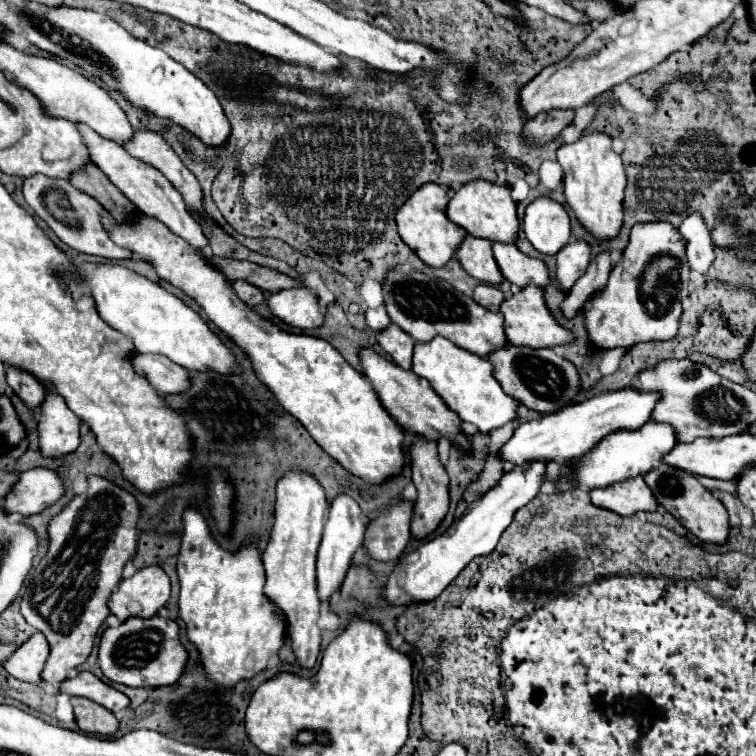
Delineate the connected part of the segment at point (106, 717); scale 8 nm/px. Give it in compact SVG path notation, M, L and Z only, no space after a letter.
M72 697L72 707L74 707L74 715L80 731L96 733L96 735L114 735L118 731L116 715L96 705L94 701Z

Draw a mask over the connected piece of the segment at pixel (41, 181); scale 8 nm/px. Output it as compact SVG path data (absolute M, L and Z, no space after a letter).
M32 175L24 179L24 199L26 203L34 209L34 213L46 221L46 225L72 249L88 253L88 255L98 255L98 257L108 257L108 259L120 259L120 257L132 257L132 253L124 247L118 247L116 243L110 241L108 233L104 231L100 223L100 215L104 213L100 203L86 195L84 191L78 191L76 187L70 185L66 179L52 179L48 175Z

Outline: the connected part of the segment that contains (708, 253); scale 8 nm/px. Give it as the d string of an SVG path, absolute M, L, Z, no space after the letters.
M694 211L680 225L680 235L686 239L686 255L690 269L698 273L706 273L714 261L714 247L710 239L710 231L704 223L700 211Z

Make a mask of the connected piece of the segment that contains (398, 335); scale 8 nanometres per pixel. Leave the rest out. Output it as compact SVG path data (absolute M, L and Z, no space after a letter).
M390 325L384 329L384 333L378 333L378 343L380 347L392 357L396 365L402 369L412 369L412 353L414 353L414 339L400 331L400 327Z

